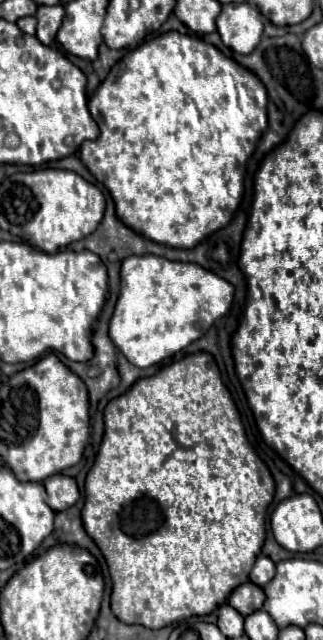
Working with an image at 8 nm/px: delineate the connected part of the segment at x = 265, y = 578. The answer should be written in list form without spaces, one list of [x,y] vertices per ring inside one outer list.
[[[259,555],[255,565],[253,565],[253,571],[251,571],[251,581],[259,587],[263,587],[265,583],[269,583],[273,579],[273,573],[275,573],[275,563],[267,557],[267,555]]]

